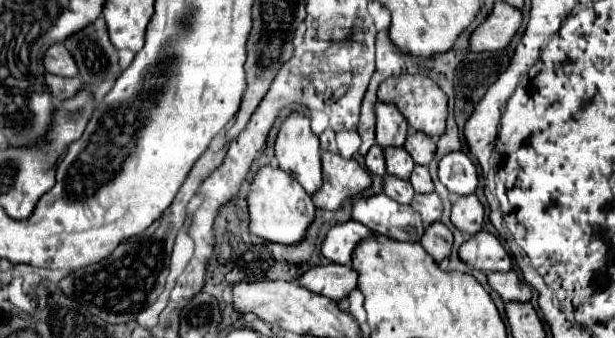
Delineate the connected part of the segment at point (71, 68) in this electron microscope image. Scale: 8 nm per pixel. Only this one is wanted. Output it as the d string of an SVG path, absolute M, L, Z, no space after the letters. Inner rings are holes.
M52 44L44 52L42 62L44 62L46 72L52 72L52 74L58 74L58 76L76 76L78 74L74 58L70 56L70 52L66 52L66 48L62 48L62 44Z

